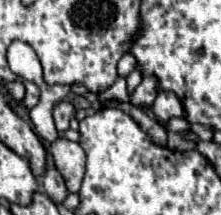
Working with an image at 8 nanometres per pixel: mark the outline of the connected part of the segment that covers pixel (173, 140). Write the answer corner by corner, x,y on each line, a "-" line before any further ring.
168,131
168,148
188,152
188,150
196,150
196,144
184,140
184,132

